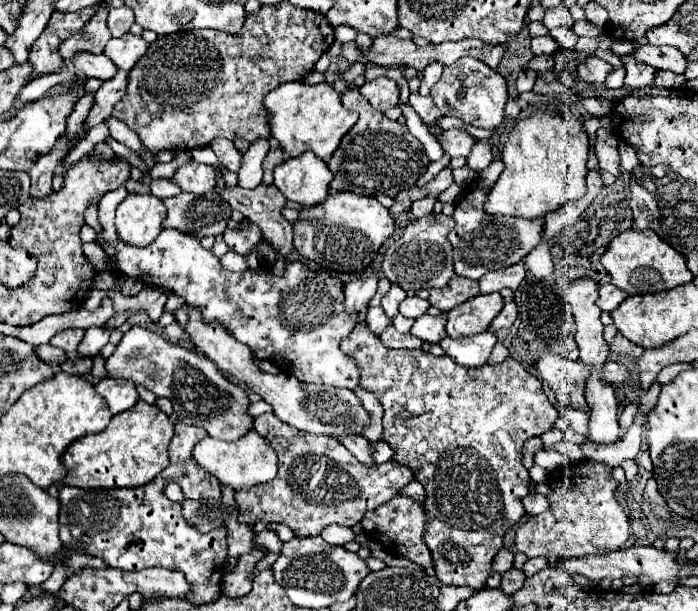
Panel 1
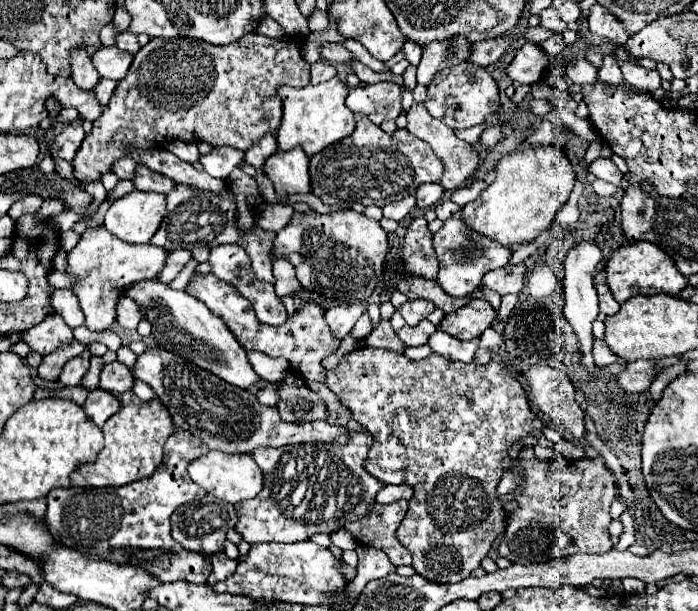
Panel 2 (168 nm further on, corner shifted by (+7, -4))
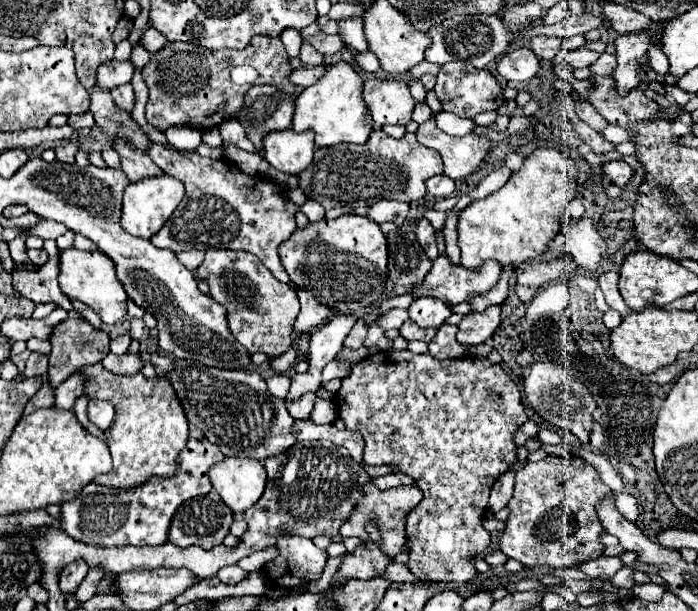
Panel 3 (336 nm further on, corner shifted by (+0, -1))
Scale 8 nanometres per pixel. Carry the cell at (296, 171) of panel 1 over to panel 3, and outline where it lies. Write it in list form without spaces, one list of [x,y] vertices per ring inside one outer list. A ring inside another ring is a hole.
[[[281,130],[271,132],[263,140],[265,144],[265,158],[267,162],[285,174],[299,176],[311,162],[313,162],[313,132],[293,132],[293,130]]]

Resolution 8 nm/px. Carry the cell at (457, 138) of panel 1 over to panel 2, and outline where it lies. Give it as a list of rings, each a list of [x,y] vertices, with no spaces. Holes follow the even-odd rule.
[[[356,115],[356,129],[350,137],[332,143],[324,151],[310,157],[312,195],[316,195],[324,205],[332,205],[338,209],[346,209],[352,203],[384,207],[386,203],[394,203],[398,199],[416,193],[420,183],[440,181],[440,177],[442,177],[442,163],[434,159],[434,153],[430,151],[430,147],[426,147],[426,143],[422,143],[422,139],[414,139],[414,135],[410,135],[408,129],[398,129],[394,135],[388,135],[378,125],[370,123],[370,119],[366,119],[364,115]]]

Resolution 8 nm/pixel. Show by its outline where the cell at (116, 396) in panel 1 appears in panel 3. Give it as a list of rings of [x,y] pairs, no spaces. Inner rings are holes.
[[[91,400],[89,408],[87,408],[87,414],[89,414],[89,420],[97,428],[107,430],[113,422],[113,404],[105,402],[105,400]]]

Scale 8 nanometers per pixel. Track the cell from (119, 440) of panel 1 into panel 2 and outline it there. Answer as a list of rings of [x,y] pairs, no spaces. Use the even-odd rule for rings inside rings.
[[[126,391],[120,395],[120,409],[104,423],[102,433],[104,449],[100,451],[98,463],[82,467],[82,471],[72,479],[74,487],[120,487],[150,477],[162,463],[162,447],[174,433],[174,423],[160,399],[140,401],[134,391]]]

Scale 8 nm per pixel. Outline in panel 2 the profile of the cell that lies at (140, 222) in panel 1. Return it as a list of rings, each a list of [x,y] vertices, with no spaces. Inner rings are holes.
[[[130,191],[110,205],[104,227],[126,243],[148,243],[166,215],[166,195]]]

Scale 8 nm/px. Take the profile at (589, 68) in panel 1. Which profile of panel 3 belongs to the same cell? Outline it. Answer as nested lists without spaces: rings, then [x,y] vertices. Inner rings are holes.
[[[577,48],[577,50],[573,50],[573,52],[569,52],[567,54],[567,62],[573,66],[573,68],[583,68],[583,66],[587,66],[589,68],[589,64],[593,64],[593,60],[597,60],[597,52],[591,52],[589,48]]]

